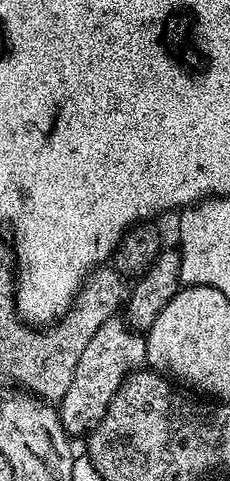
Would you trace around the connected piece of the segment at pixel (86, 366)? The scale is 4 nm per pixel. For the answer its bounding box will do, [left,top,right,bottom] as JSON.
[58,315,146,437]

